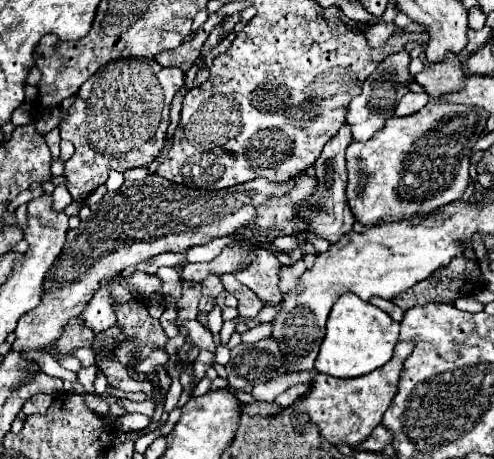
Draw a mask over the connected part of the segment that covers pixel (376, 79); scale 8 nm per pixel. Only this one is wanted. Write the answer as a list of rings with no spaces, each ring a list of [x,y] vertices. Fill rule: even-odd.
[[[406,49],[388,55],[372,73],[372,77],[368,77],[368,81],[364,81],[362,85],[362,93],[352,99],[350,107],[348,107],[348,115],[346,121],[352,125],[352,139],[354,141],[366,141],[370,139],[386,121],[386,117],[394,115],[396,103],[400,101],[400,97],[404,97],[404,93],[408,91],[408,85],[414,81],[414,75],[408,69],[410,65],[410,55]]]

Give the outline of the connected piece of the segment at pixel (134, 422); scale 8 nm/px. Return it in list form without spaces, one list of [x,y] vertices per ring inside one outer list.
[[[127,413],[117,418],[116,426],[127,433],[146,428],[151,423],[151,420],[152,418],[140,413]]]

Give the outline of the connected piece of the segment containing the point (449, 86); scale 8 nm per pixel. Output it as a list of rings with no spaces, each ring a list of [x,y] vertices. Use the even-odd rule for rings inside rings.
[[[448,53],[448,57],[444,57],[444,61],[434,63],[432,67],[420,71],[420,75],[416,75],[416,81],[420,85],[424,85],[426,93],[432,97],[444,95],[444,93],[456,93],[456,89],[460,89],[460,85],[464,85],[464,65],[460,55],[456,53]]]

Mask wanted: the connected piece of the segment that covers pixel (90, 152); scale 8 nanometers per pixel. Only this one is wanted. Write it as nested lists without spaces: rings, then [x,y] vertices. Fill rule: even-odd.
[[[130,57],[106,63],[80,87],[74,105],[68,109],[68,117],[60,123],[62,139],[70,141],[76,147],[74,155],[64,163],[64,175],[68,177],[68,191],[74,201],[86,199],[98,185],[106,183],[108,171],[116,169],[124,173],[126,169],[146,167],[158,155],[158,151],[166,141],[172,99],[182,89],[182,85],[184,85],[182,69],[178,67],[166,69],[152,59]]]

